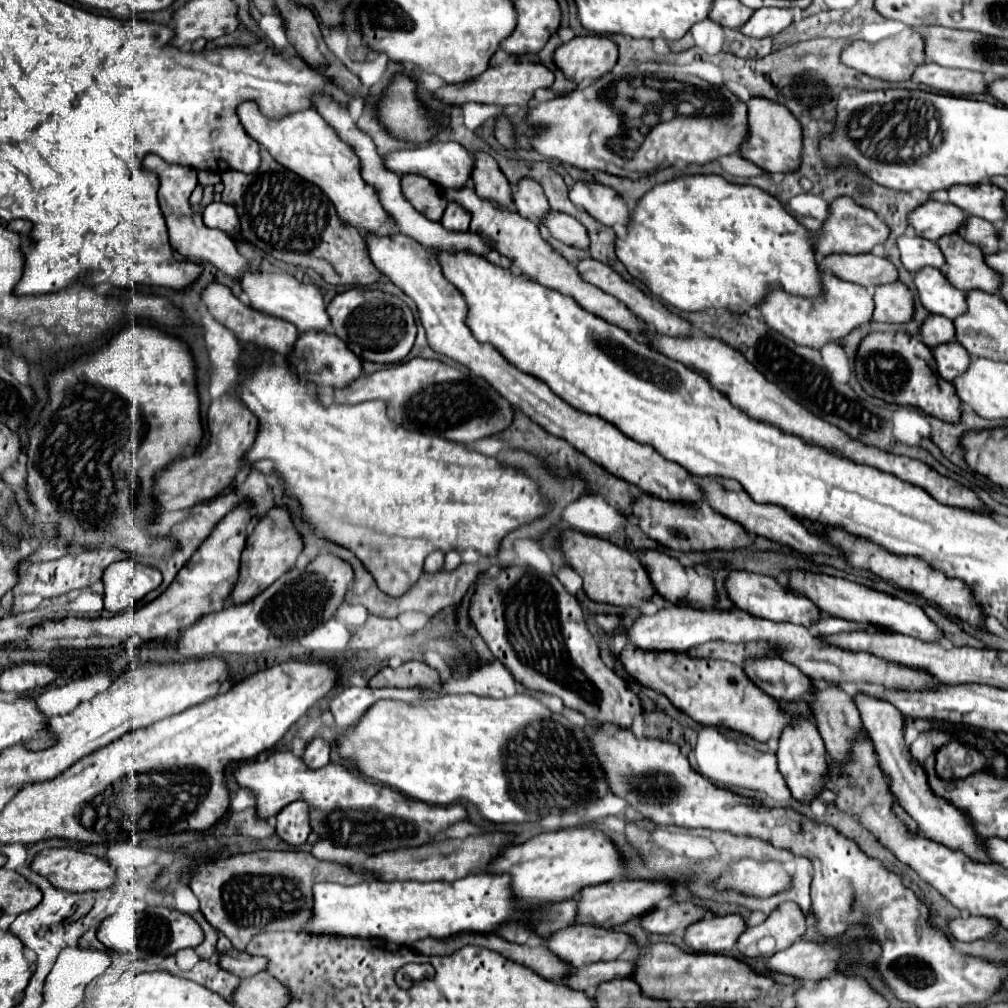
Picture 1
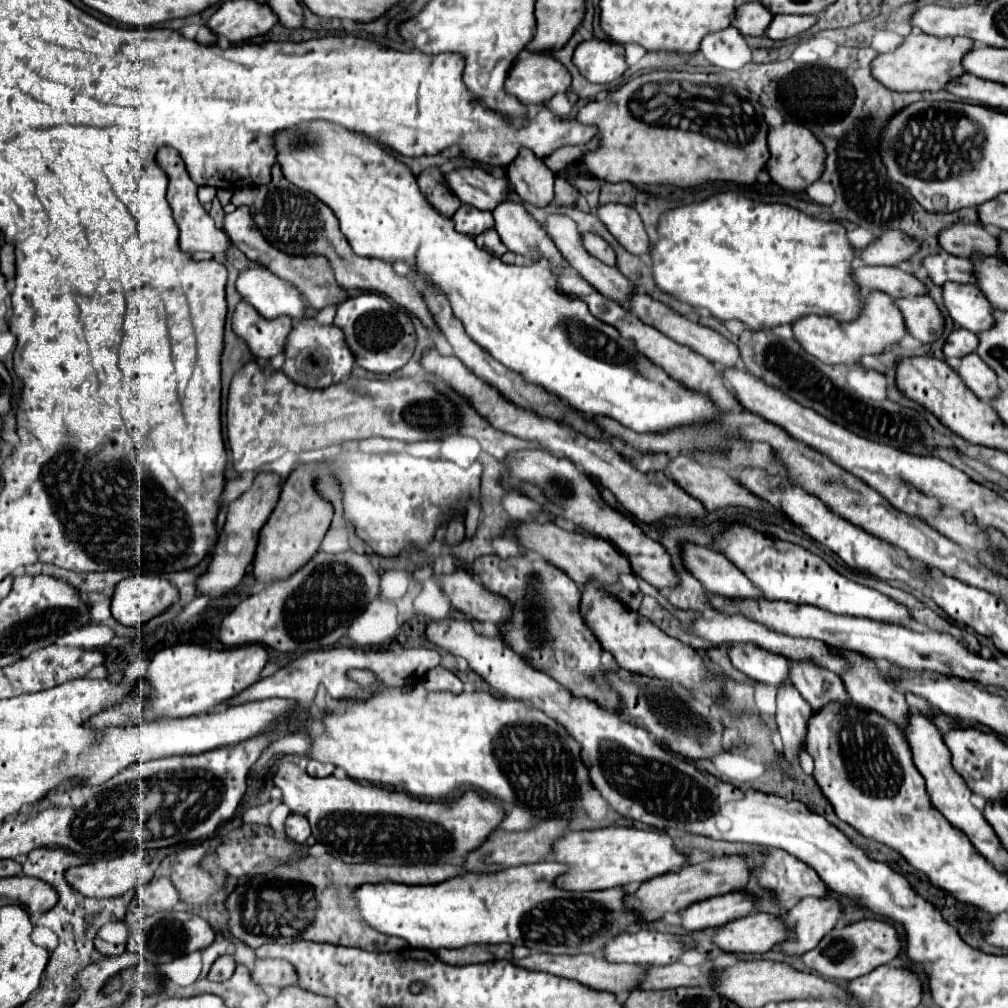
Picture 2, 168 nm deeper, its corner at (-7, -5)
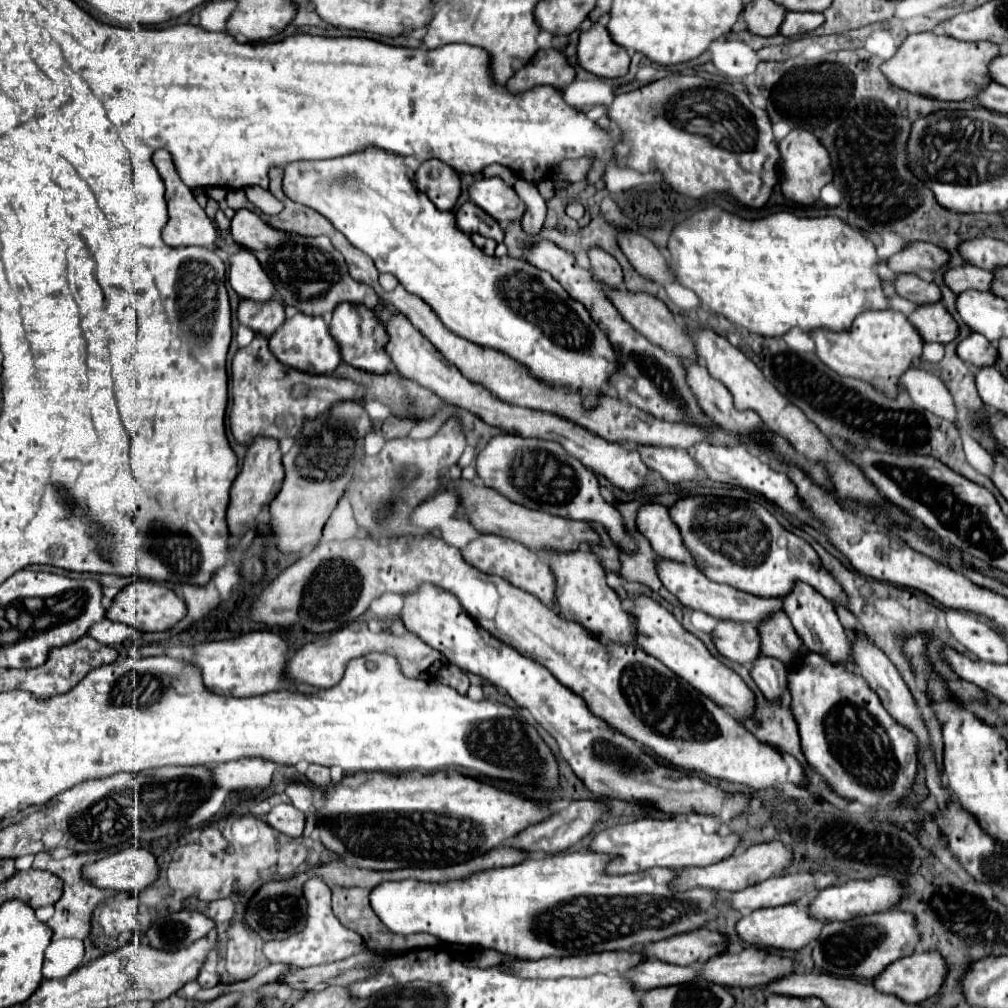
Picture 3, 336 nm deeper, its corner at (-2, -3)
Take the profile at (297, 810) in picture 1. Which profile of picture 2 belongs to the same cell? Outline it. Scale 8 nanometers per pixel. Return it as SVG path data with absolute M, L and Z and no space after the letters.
M289 815L287 817L287 823L285 823L285 831L287 831L287 837L299 845L303 845L309 835L311 835L311 829L309 829L309 821L303 817L303 815Z

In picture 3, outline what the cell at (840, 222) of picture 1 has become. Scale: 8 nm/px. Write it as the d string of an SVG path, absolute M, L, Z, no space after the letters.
M910 243L902 253L888 259L888 267L896 273L916 273L920 269L936 271L950 261L950 255L932 243Z

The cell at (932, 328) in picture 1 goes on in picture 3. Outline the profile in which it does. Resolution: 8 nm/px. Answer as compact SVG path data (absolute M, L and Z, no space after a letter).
M972 333L970 337L958 343L958 357L974 367L994 365L994 355L998 355L994 343L990 343L980 333Z

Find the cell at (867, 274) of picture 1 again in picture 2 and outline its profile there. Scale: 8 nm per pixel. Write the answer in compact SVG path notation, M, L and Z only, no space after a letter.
M859 267L853 269L853 279L861 289L869 287L875 291L883 291L893 299L927 293L925 285L917 277L897 267Z

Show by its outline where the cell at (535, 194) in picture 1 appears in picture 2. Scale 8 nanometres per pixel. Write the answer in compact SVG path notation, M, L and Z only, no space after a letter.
M553 213L553 215L547 215L545 231L547 231L547 235L553 239L555 247L561 251L563 259L565 259L583 279L587 279L599 293L603 293L603 295L609 297L609 299L615 299L617 303L625 303L625 301L627 301L627 297L629 297L629 293L635 289L635 285L633 285L629 279L625 279L625 277L619 273L619 269L609 267L609 265L603 265L599 259L595 259L593 255L589 255L589 253L583 249L575 221L571 221L567 215Z

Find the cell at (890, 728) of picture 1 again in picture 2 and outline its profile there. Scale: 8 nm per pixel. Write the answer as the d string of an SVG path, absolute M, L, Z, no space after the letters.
M843 651L843 653L845 653L845 659L847 659L847 663L849 663L849 671L847 671L841 679L843 679L843 683L847 685L847 693L849 693L851 701L853 701L857 707L861 707L861 709L879 713L879 715L885 717L887 721L895 723L895 725L901 729L901 733L907 733L911 713L909 713L909 705L907 705L907 701L905 701L905 695L899 693L897 689L893 689L893 685L885 681L885 677L879 673L879 669L877 669L877 665L875 665L873 659L861 657L859 653L851 653L851 651Z

